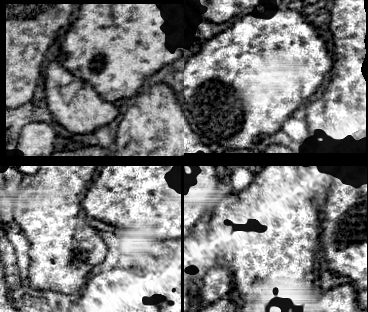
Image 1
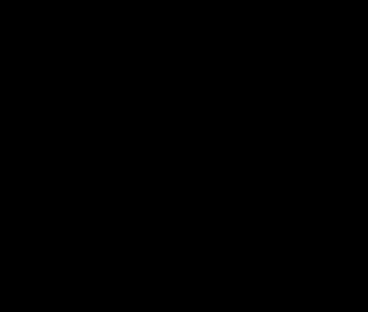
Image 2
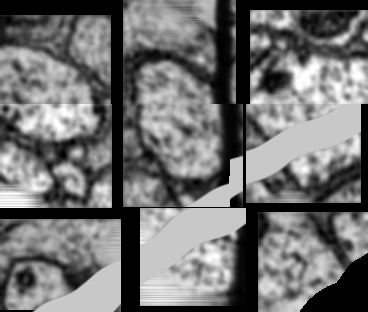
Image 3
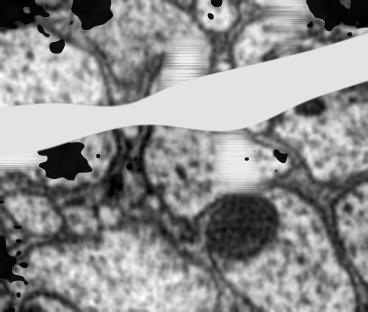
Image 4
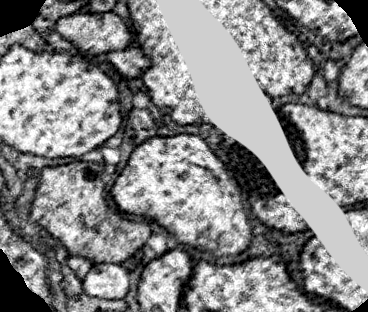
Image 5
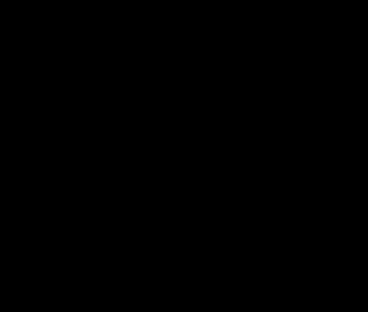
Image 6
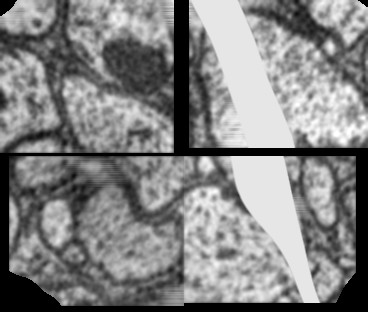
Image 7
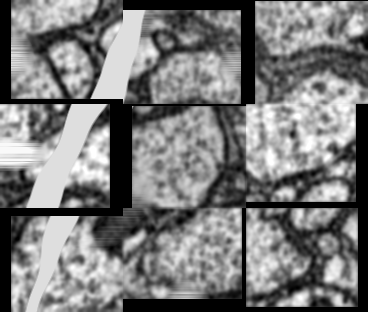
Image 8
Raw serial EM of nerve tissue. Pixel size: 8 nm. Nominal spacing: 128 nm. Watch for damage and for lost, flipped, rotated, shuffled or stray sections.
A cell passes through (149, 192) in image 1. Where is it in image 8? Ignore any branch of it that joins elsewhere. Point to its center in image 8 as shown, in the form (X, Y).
(169, 161)

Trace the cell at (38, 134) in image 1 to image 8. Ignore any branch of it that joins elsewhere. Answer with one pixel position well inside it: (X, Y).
(142, 55)

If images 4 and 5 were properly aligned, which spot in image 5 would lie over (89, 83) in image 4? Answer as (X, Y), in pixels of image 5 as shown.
(67, 139)

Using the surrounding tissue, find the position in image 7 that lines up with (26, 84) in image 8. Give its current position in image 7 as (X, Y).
(1, 111)

